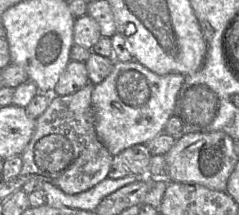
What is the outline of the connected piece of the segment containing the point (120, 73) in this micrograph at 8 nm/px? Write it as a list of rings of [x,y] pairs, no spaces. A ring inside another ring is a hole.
[[[116,60],[111,73],[94,85],[91,96],[96,134],[108,151],[117,156],[124,149],[146,143],[162,133],[174,115],[177,95],[184,80],[185,75],[180,73],[156,74],[136,60]]]

